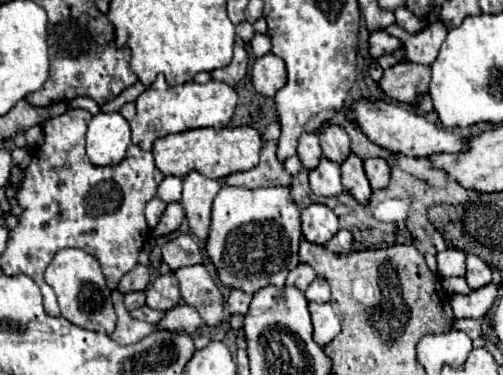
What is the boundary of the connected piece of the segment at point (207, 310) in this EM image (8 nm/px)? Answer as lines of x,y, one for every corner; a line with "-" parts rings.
202,264
186,266
176,272
176,278
184,302
198,308
208,326
218,326
222,322
222,294
208,270

